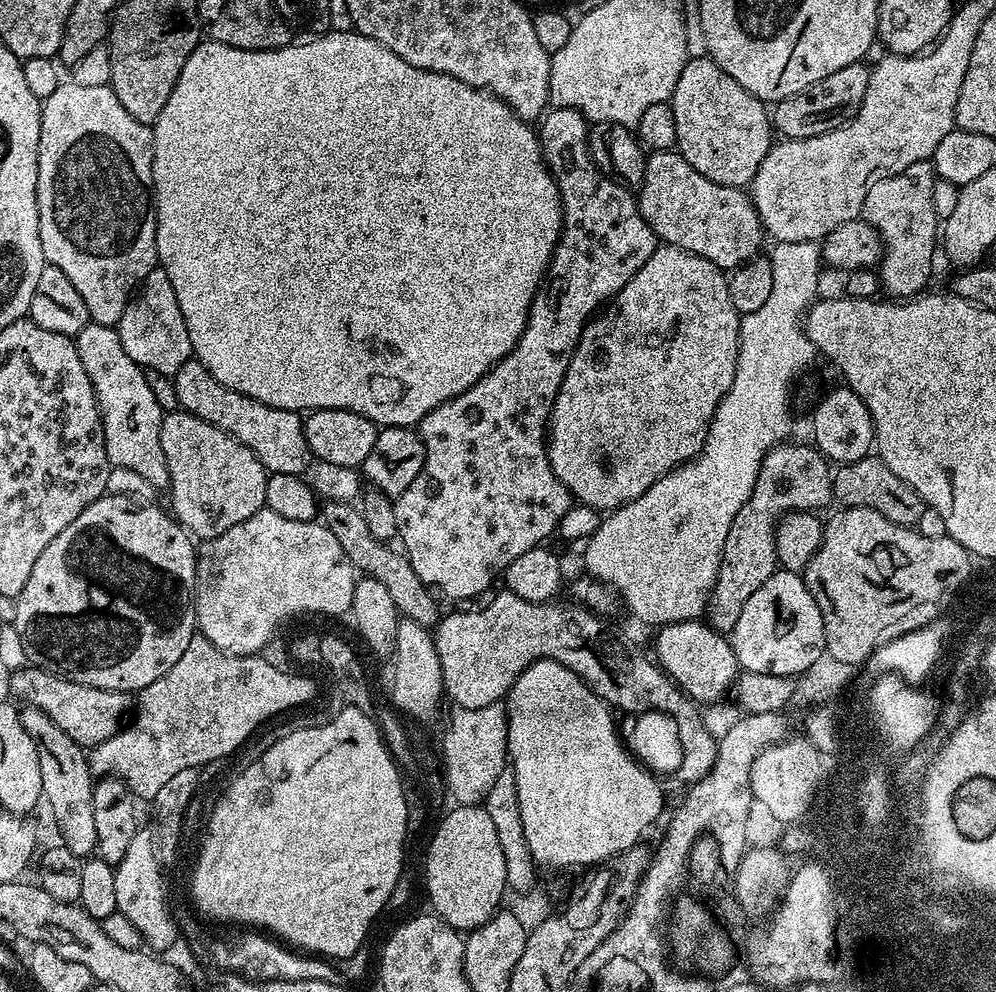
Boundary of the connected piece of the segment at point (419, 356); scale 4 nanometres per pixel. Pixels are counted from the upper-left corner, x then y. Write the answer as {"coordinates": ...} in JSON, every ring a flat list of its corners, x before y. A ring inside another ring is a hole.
{"coordinates":[[325,31,319,36,305,39,298,44,285,48,267,48,267,50,242,50,234,46,226,46,217,40,201,39,196,48,186,58,186,66,182,66,182,74,178,74,178,82,174,82,174,90,170,90,170,98,166,98,166,106,162,106,162,114,158,114,156,123,151,125,154,138,152,151,152,203,156,209,156,258,158,266,166,270,166,278,170,278,170,286,174,286,174,298,178,298,178,310,182,310,182,319,186,321,186,334,190,334,192,355,224,388,234,390,238,394,246,394,258,402,266,402,266,406,278,406,282,410,303,413,305,410,317,408,337,408,338,410,354,410,354,414,362,414,362,418,370,418,378,426,385,428,410,428,419,425,420,419,430,410,442,406,442,402,453,400,458,394,470,390,474,382,482,379,518,342,522,330,528,321,528,311,532,299,540,289,540,281,548,270,548,264,560,241,560,229,564,226,564,210,560,206,560,191,556,179,548,171,548,164,540,149,540,137,537,129,529,121,524,120,509,104,503,104,497,96,483,92,481,88,466,86,448,74,438,74,430,70,422,70,418,66,410,66,410,62,402,62,394,50,386,50,378,42,366,38,361,32]]}

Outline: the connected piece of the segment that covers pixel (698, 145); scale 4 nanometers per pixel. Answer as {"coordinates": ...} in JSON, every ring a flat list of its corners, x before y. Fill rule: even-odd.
{"coordinates":[[701,54,697,60,696,57,689,58,686,66,682,66,682,74,679,75,670,103,674,110,674,120,677,123,678,138,676,139,676,148,680,155,686,158,686,162,690,162,690,166,694,166,694,170,698,170,698,174,710,178,710,182,715,184,730,186,731,188,744,188,751,185,754,174,758,174,758,166,762,166,762,158,766,158,766,154,772,149,774,143,774,125,770,119,770,112,765,101,760,100,754,94,750,94,742,86,738,86,738,82,734,82,734,78,730,78,730,74,726,74,726,70,719,68,707,55]]}

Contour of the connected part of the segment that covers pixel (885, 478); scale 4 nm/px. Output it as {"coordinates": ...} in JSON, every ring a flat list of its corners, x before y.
{"coordinates":[[869,454,861,458,858,462,839,465,832,472,832,494,837,505,845,508,869,508,882,518,890,518,890,522,903,524,905,526,919,525,922,514,926,507,924,500,890,466,886,466,879,455]]}

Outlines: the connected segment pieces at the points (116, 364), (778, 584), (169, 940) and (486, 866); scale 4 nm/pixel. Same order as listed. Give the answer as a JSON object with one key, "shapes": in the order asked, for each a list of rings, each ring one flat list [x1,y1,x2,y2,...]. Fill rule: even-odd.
{"shapes":[[[89,322,74,338,78,359,90,378,94,398,100,411,104,427,106,458,111,467,126,466,142,474,158,490,167,489,168,467,166,454,162,454,160,431,166,413,158,406,150,391,150,382,144,377,145,369,139,368,122,347,119,331,113,326,102,326]],[[777,570,770,578,766,578,766,582,762,582,762,586,758,586,758,590,746,598,746,606,742,606,742,614,738,614,738,622,734,622,734,630,730,633,730,643,737,665,745,672,796,678,813,666,819,656,826,652,824,619,818,610,818,602,814,602,810,590,804,584,803,575]],[[137,831,126,849,125,857,115,866,114,891,118,897,116,910,134,922,134,930,138,930,141,941,153,953,164,954,178,940,178,929,173,909,168,909,168,892,164,889,164,872,160,869,162,860,158,855,158,844,153,833,149,832]],[[452,806,441,818,440,825,428,844,428,853,424,856,424,884,428,887,431,911,457,930,471,930,482,926,501,907,500,899,506,895,508,887,506,861,494,823,482,806]]]}

